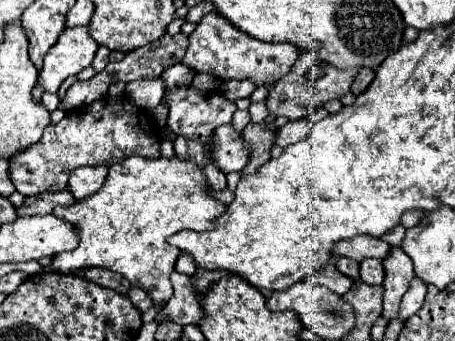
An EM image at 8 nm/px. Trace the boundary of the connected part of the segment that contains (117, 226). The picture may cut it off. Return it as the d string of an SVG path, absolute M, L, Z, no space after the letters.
M128 157L116 165L110 167L110 173L100 187L98 193L76 201L70 207L56 207L54 213L68 223L76 225L80 229L80 245L74 251L60 253L54 257L54 263L50 265L52 271L60 273L72 273L86 267L106 267L120 275L124 275L132 285L142 285L148 295L154 299L154 303L164 305L172 297L172 285L170 285L170 273L174 271L178 253L176 247L166 243L166 237L170 237L176 231L182 229L212 229L214 221L226 211L226 205L218 199L208 195L210 187L206 181L204 171L200 165L188 159L180 157L158 157L158 159L144 159L144 157Z

